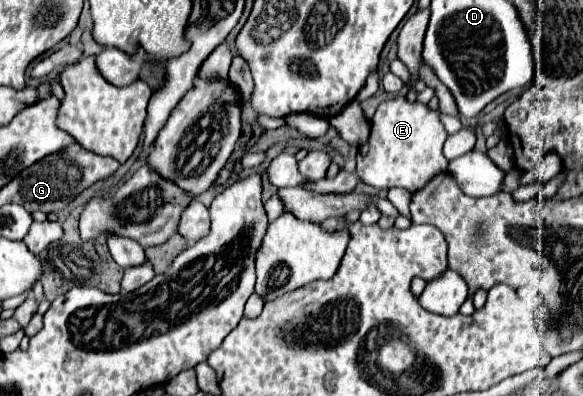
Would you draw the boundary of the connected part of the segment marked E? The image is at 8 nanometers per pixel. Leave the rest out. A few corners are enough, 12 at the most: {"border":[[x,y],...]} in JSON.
{"border":[[383,101],[357,173],[301,183],[313,193],[423,189],[447,171],[441,111]]}

